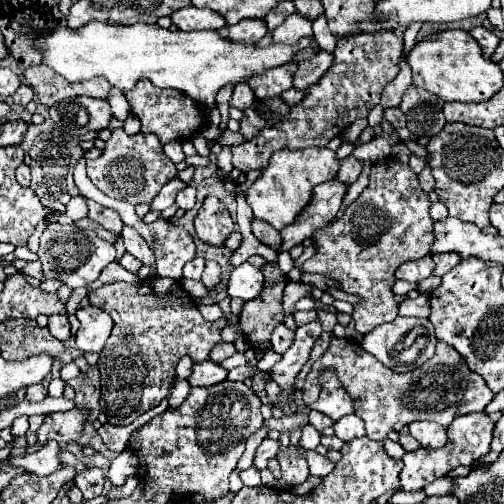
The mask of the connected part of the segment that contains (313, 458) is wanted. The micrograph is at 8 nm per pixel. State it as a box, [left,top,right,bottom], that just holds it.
[303,450,335,477]

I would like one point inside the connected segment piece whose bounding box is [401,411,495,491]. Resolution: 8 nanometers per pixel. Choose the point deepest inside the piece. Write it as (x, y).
(469, 435)

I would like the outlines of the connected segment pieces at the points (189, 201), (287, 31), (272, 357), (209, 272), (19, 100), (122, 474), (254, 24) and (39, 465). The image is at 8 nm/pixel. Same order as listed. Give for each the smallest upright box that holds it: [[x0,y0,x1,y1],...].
[[177,185,195,211],[271,13,313,45],[257,350,282,372],[201,261,221,287],[13,83,33,107],[109,450,139,489],[227,19,267,45],[11,441,63,477]]

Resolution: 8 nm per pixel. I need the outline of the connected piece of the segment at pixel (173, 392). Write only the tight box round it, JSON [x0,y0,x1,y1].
[169,377,191,407]

